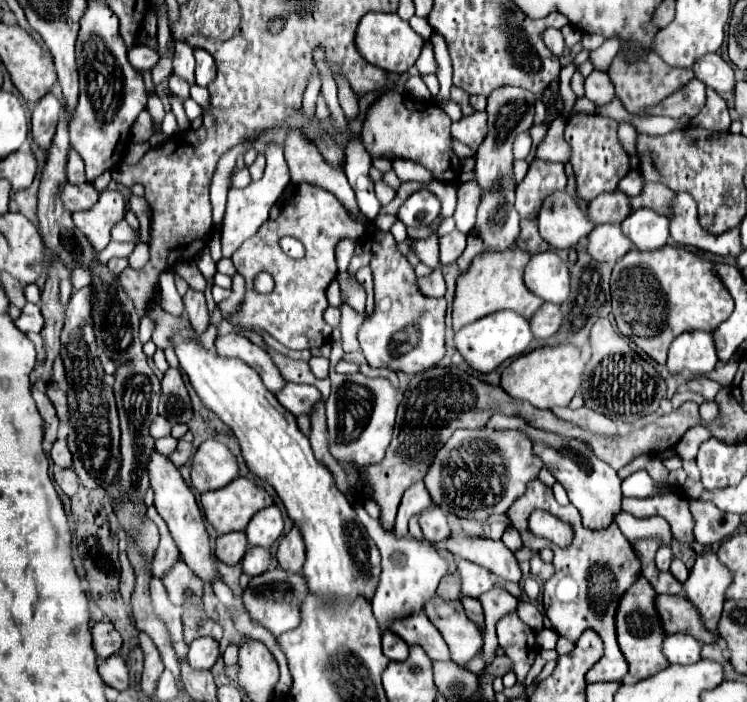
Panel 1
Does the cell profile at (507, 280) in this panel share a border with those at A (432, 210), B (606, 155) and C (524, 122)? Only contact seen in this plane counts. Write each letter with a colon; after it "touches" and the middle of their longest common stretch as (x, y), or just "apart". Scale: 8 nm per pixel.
A: apart
B: apart
C: touches (486, 253)

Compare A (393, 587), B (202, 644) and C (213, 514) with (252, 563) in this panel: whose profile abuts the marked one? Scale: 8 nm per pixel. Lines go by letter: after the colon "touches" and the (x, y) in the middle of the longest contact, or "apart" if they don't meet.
A: apart
B: apart
C: apart

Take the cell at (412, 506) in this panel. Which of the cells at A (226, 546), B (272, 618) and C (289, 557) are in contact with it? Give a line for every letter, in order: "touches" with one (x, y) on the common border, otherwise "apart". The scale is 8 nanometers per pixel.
A: apart
B: apart
C: apart

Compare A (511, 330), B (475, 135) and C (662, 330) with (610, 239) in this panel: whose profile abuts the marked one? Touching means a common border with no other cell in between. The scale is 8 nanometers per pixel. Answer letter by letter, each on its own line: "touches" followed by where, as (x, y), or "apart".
A: apart
B: apart
C: touches (623, 256)

